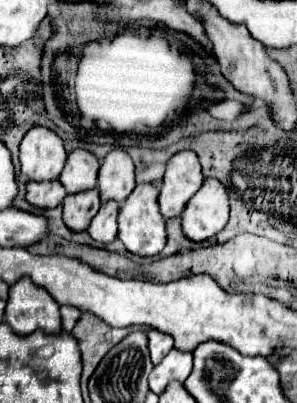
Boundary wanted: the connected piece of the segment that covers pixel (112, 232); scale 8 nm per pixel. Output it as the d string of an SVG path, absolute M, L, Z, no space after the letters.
M108 201L106 205L100 207L98 215L92 219L88 233L94 241L106 245L112 243L116 239L116 217L118 217L118 205L114 205L114 201Z

